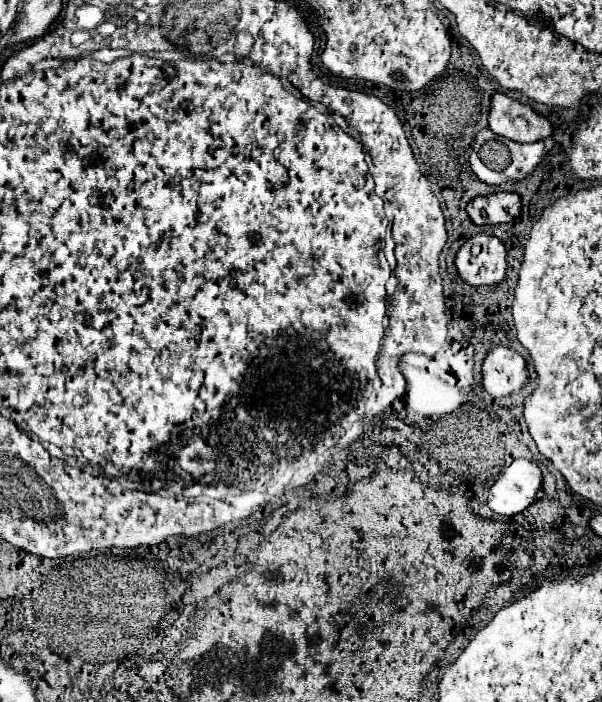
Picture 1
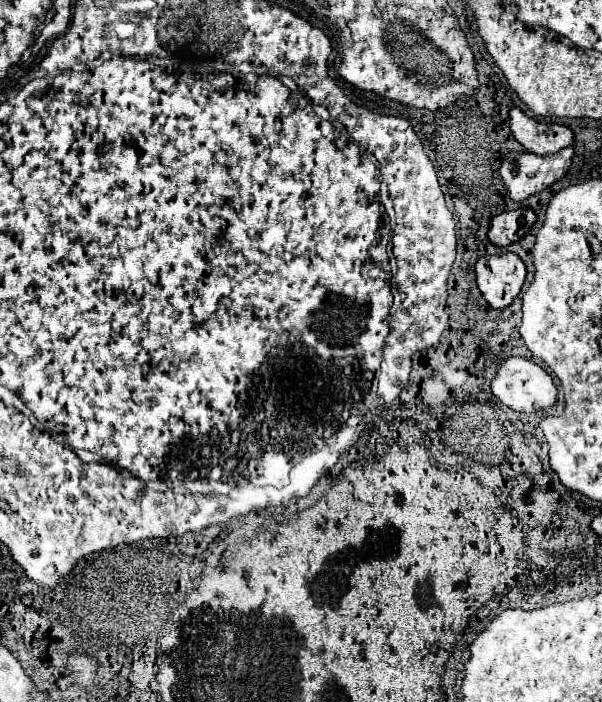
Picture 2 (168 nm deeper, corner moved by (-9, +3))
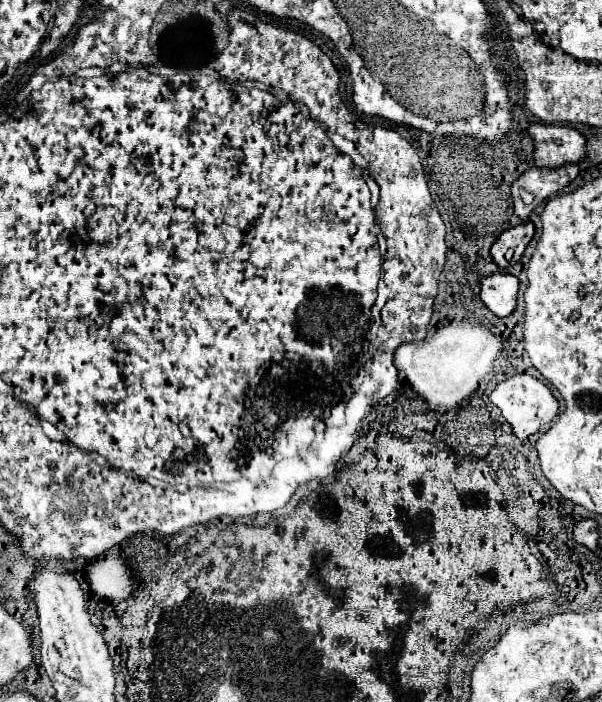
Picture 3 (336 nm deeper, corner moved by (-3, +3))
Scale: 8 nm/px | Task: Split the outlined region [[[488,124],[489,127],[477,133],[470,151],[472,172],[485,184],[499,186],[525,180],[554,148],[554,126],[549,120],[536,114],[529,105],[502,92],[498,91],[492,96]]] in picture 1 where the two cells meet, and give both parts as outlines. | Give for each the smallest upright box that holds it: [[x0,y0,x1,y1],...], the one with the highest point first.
[[488,91,554,144],[470,127,554,186]]

